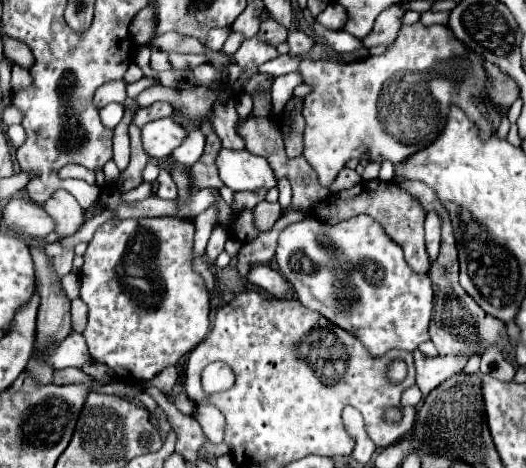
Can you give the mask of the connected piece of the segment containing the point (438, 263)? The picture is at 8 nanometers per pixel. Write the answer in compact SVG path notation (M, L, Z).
M395 181L395 183L403 191L413 195L421 205L423 204L425 211L435 211L442 216L441 253L429 269L429 275L433 281L433 291L435 291L435 309L433 309L433 321L429 325L429 335L431 335L431 341L435 343L439 355L449 355L449 353L473 355L473 353L483 353L489 345L501 345L503 347L507 343L507 333L505 333L503 321L489 317L459 285L457 247L455 247L453 227L449 225L449 213L440 203L436 194L427 185L421 185L421 181Z

